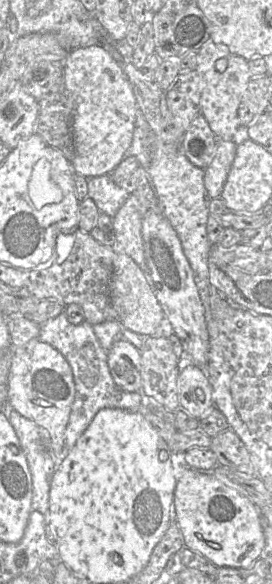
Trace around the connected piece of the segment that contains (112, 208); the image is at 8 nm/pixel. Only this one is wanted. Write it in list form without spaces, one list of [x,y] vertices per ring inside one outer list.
[[[110,174],[87,178],[87,183],[87,197],[94,201],[100,212],[111,218],[129,197],[129,194],[113,181]]]

